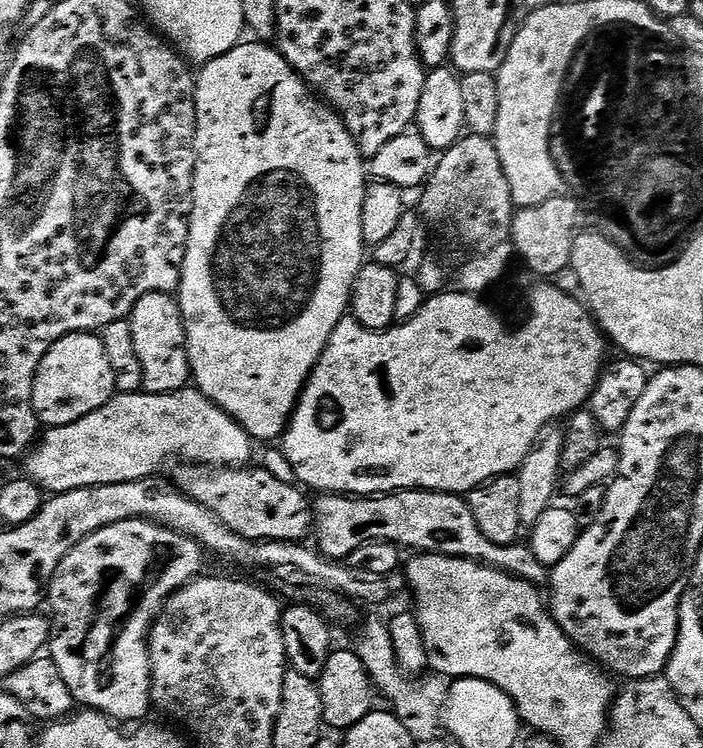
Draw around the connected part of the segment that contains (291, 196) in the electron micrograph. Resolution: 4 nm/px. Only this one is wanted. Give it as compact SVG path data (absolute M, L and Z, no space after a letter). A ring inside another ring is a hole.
M241 42L199 69L196 76L196 169L188 218L188 245L184 265L180 267L178 303L184 319L188 365L195 387L226 415L239 422L253 441L279 441L283 437L304 383L312 375L312 368L318 362L330 334L334 334L349 311L352 287L366 263L366 245L362 238L362 198L366 187L364 172L366 176L366 164L360 147L340 117L323 99L314 95L313 89L300 79L275 47Z

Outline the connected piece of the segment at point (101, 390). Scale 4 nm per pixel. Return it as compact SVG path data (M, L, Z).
M75 332L63 336L42 358L34 378L34 414L41 425L48 428L66 426L86 418L94 410L106 406L117 395L114 370L110 370L110 358L106 358L106 346L99 335L90 332Z

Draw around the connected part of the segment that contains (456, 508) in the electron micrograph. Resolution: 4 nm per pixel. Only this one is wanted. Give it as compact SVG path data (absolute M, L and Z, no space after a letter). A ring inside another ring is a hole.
M410 488L402 492L389 492L378 496L350 496L347 494L320 494L314 500L314 532L320 535L318 551L330 560L347 561L358 546L366 546L370 542L388 542L401 549L416 548L417 553L433 552L443 556L457 556L467 560L476 560L480 564L489 564L500 572L509 572L537 586L549 579L549 569L545 568L538 558L534 558L531 547L527 543L499 544L490 542L482 530L478 530L478 522L474 522L474 514L470 514L470 506L463 495L450 492L425 492L419 488Z

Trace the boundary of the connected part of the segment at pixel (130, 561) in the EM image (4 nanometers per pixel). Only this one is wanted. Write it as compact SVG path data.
M123 520L122 522L107 524L106 527L90 534L82 542L78 542L74 546L74 550L70 550L66 554L66 558L62 558L58 570L52 575L52 581L48 583L46 589L46 604L47 607L52 607L52 612L50 611L50 659L58 666L73 701L81 709L100 712L113 722L140 720L147 714L148 708L150 712L153 707L152 671L148 665L146 633L154 617L164 607L164 601L171 598L172 593L177 592L182 585L190 580L195 580L205 571L204 556L206 557L205 549L201 547L199 541L190 536L183 536L169 528L163 528L160 524L153 524L150 520Z

